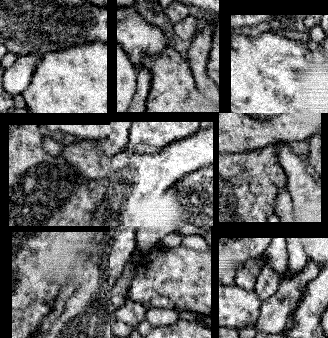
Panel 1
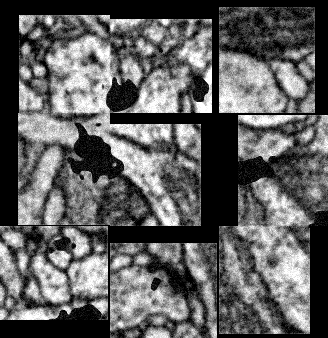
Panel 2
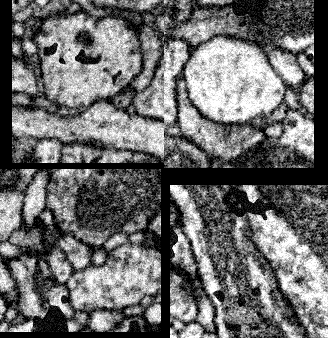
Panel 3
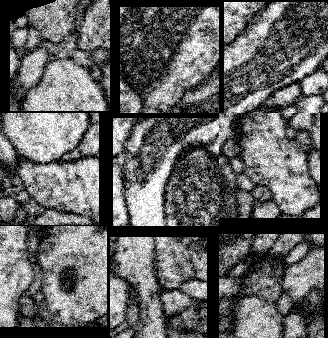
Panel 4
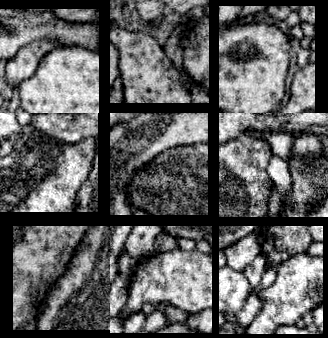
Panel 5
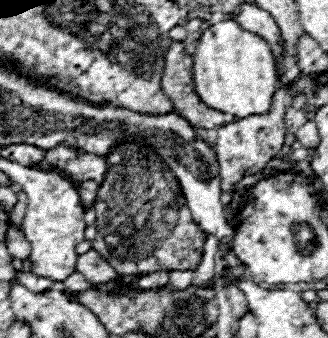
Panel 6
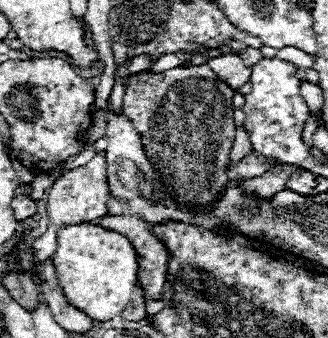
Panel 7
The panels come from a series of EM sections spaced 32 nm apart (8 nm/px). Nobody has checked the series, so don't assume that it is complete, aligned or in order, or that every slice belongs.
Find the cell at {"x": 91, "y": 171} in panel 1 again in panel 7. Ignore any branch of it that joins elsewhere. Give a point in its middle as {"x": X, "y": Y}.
{"x": 153, "y": 258}

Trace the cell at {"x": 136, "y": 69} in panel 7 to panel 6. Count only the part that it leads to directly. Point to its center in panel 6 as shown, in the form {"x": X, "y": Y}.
{"x": 181, "y": 280}

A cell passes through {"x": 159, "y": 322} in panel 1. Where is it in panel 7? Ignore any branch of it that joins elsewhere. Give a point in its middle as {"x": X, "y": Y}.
{"x": 322, "y": 140}

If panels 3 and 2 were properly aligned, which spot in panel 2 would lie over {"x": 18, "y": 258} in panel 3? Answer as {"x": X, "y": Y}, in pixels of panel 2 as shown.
{"x": 19, "y": 245}

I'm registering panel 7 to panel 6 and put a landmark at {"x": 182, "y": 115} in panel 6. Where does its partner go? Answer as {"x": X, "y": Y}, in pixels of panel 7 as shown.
{"x": 147, "y": 223}

